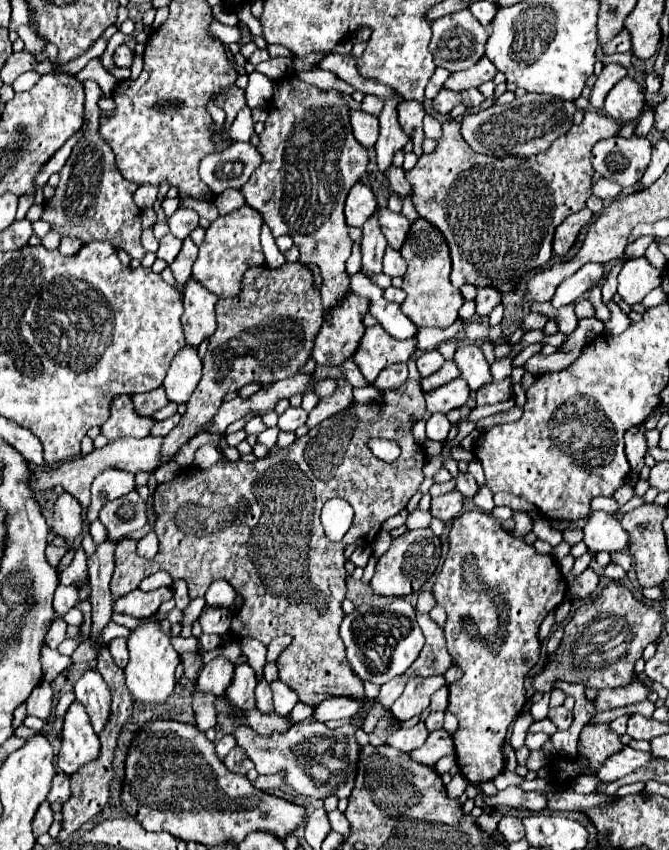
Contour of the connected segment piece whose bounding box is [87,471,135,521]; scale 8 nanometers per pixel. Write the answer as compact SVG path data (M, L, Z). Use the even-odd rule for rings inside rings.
M105 471L91 485L91 505L87 509L87 519L97 519L101 507L121 495L127 495L135 489L135 475L123 471Z

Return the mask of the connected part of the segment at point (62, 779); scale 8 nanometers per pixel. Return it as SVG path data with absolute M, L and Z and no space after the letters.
M57 773L57 775L55 775L55 779L53 779L53 787L51 787L51 791L49 791L47 801L49 801L49 803L57 801L57 803L61 803L61 805L63 805L69 797L71 797L69 777L67 777L67 775L63 775L63 773Z

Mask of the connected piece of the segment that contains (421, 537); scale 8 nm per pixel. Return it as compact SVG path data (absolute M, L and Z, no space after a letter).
M429 527L403 533L401 537L393 539L389 551L379 557L375 575L371 579L373 593L385 597L405 597L417 593L423 587L423 583L435 573L439 557L441 557L441 539Z

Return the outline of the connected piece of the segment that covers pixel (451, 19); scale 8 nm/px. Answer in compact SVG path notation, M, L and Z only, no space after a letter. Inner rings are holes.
M469 9L459 11L459 13L451 13L451 15L443 15L433 23L433 37L429 43L429 51L435 57L435 65L437 67L445 67L451 73L461 71L461 69L469 69L471 65L475 65L483 53L485 53L485 43L487 43L487 31L483 25L479 25L479 21L475 21L475 17L471 17Z

